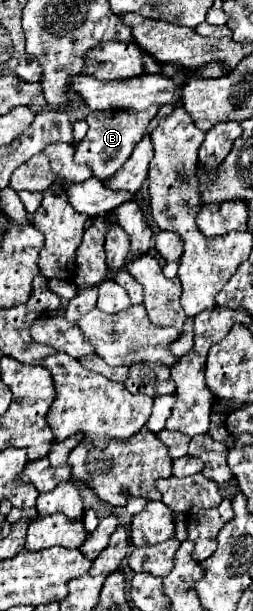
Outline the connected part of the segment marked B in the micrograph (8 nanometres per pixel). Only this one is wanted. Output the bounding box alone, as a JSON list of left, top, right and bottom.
[74,107,158,181]

